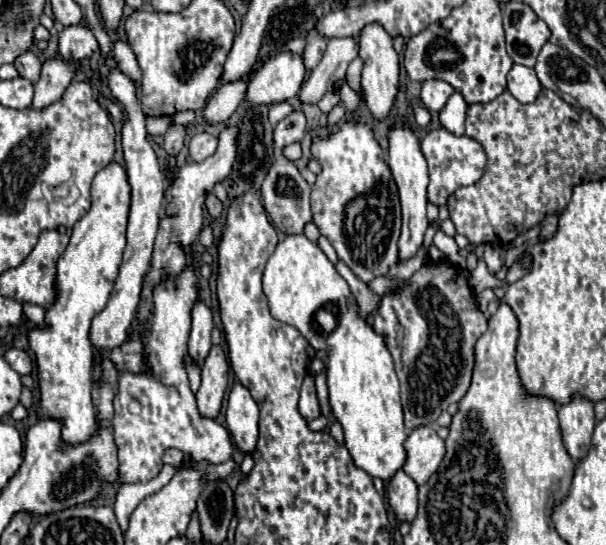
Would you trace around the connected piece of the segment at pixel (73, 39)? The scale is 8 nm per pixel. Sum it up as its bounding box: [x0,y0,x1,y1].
[58,25,98,59]

